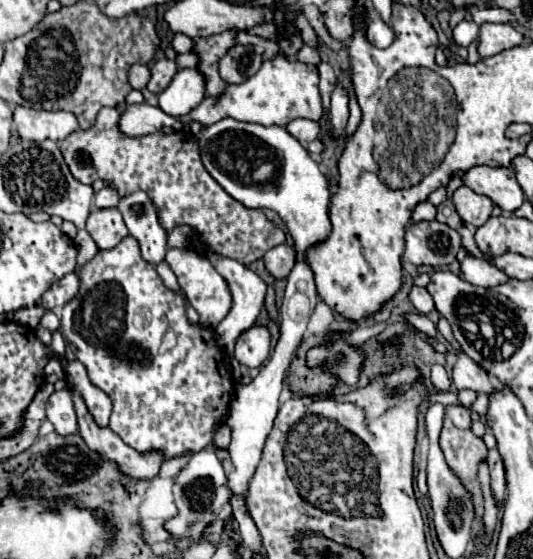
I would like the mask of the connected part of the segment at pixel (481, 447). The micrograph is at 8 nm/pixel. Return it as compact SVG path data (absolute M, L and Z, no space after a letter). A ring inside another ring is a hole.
M444 418L444 428L440 434L440 446L446 456L448 466L464 480L468 490L474 494L474 506L482 506L482 492L476 480L478 464L486 458L486 444L482 438L474 436L470 430L460 430L452 424L450 418Z

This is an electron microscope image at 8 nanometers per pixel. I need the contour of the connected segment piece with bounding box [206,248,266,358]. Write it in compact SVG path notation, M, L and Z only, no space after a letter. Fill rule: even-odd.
M206 248L206 258L212 262L212 266L218 270L218 274L226 280L228 288L230 288L230 294L232 294L232 308L228 312L228 316L218 324L218 344L220 348L232 358L232 346L236 344L236 338L248 330L250 326L254 326L262 314L262 306L264 306L264 294L266 294L266 284L264 280L254 274L250 268L246 268L244 264L232 260L232 258L226 258L226 256L220 256L212 250Z

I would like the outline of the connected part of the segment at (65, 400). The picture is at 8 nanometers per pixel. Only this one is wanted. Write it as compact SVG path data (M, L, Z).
M56 390L50 396L46 404L46 414L58 434L76 434L78 432L76 412L74 412L72 396L68 394L68 390Z

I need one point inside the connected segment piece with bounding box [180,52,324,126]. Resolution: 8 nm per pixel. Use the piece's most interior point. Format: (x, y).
(282, 90)

